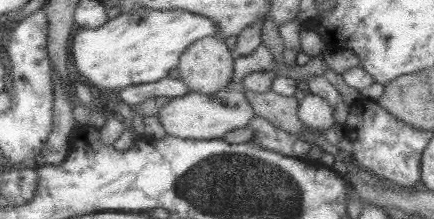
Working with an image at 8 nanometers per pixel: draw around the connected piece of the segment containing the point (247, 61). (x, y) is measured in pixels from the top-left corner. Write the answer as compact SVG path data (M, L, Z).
M259 45L251 54L234 58L233 77L228 86L229 89L241 89L241 80L252 72L263 72L273 69L278 55L267 51L263 45Z

